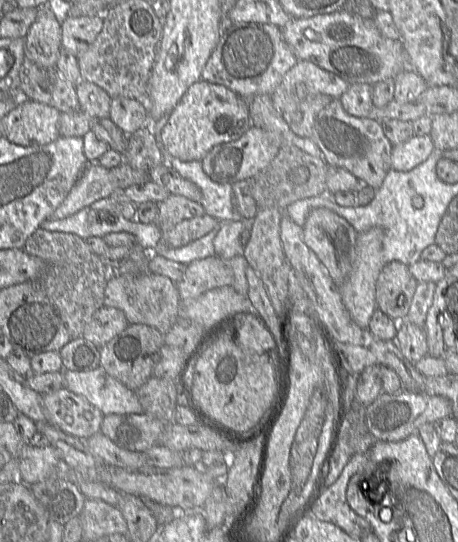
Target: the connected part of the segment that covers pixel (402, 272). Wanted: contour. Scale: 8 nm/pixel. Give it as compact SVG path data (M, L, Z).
M387 262L376 281L377 307L390 318L404 321L410 309L418 281L406 264Z

